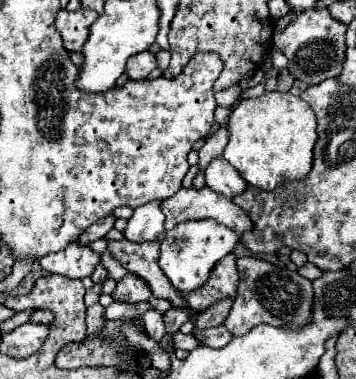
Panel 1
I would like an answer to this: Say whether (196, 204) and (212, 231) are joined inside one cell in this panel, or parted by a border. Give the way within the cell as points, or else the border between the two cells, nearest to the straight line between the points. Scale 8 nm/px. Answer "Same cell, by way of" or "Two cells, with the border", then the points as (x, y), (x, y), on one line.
Two cells, with the border (164, 231), (173, 229), (177, 223), (210, 219), (227, 225), (227, 227), (234, 229), (237, 235), (240, 236)

